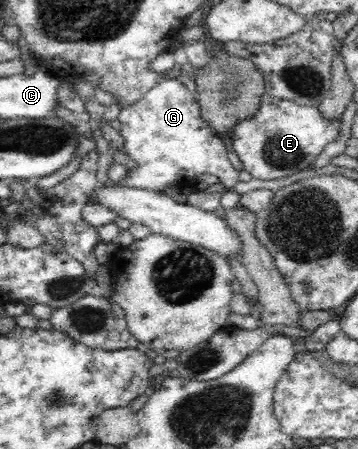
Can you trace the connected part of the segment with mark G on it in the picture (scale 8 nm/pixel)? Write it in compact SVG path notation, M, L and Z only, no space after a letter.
M162 76L139 100L120 105L117 119L122 123L123 151L138 163L136 171L127 171L120 181L125 189L162 193L162 187L190 185L194 183L192 177L202 173L216 175L228 190L238 183L239 171L228 160L225 141L202 119L197 98L180 79Z

